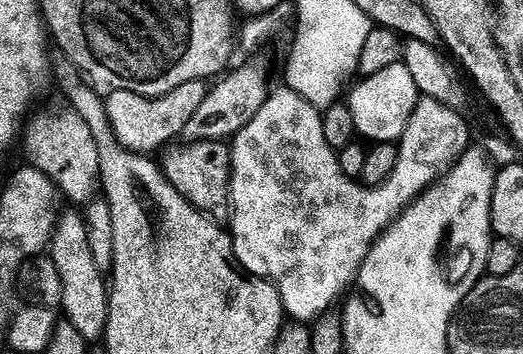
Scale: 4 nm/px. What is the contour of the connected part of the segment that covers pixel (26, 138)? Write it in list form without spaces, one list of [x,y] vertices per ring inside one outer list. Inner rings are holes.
[[[64,110],[58,114],[36,114],[27,121],[22,134],[27,163],[49,177],[61,195],[72,200],[73,205],[87,205],[95,197],[100,180],[99,153],[88,124],[71,110]]]

